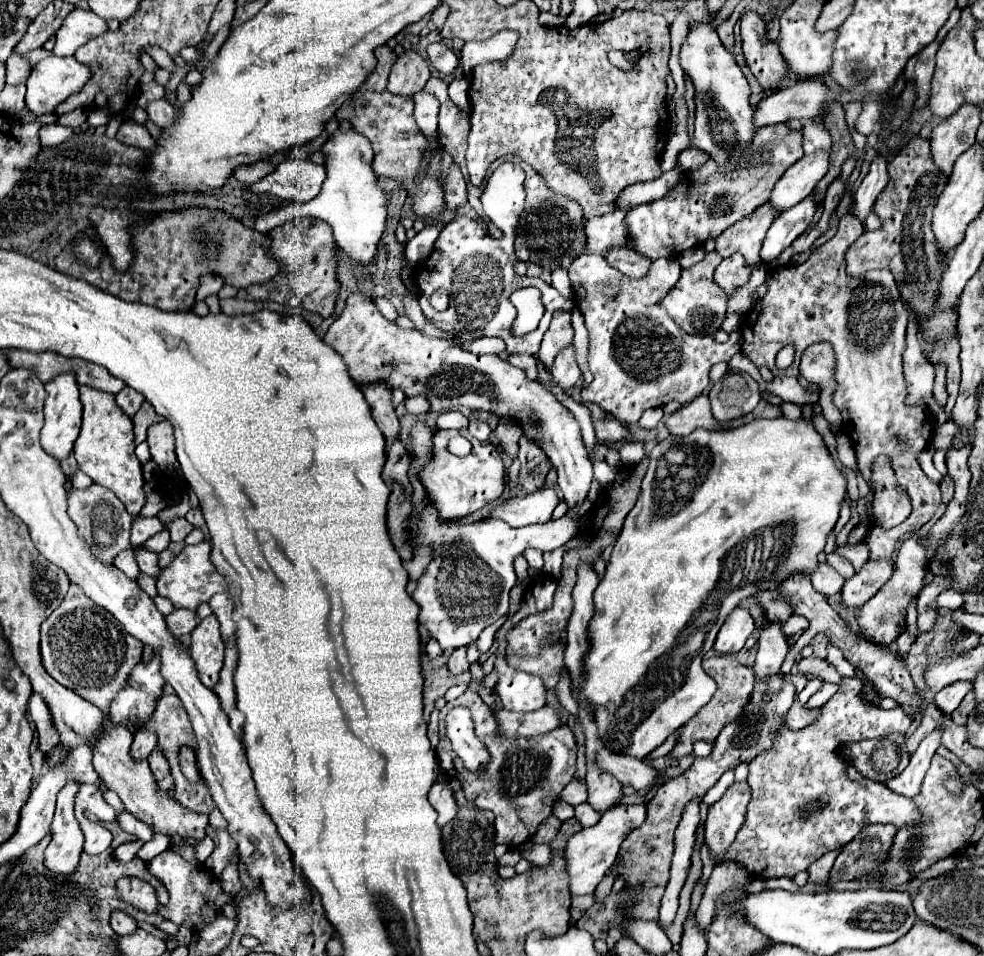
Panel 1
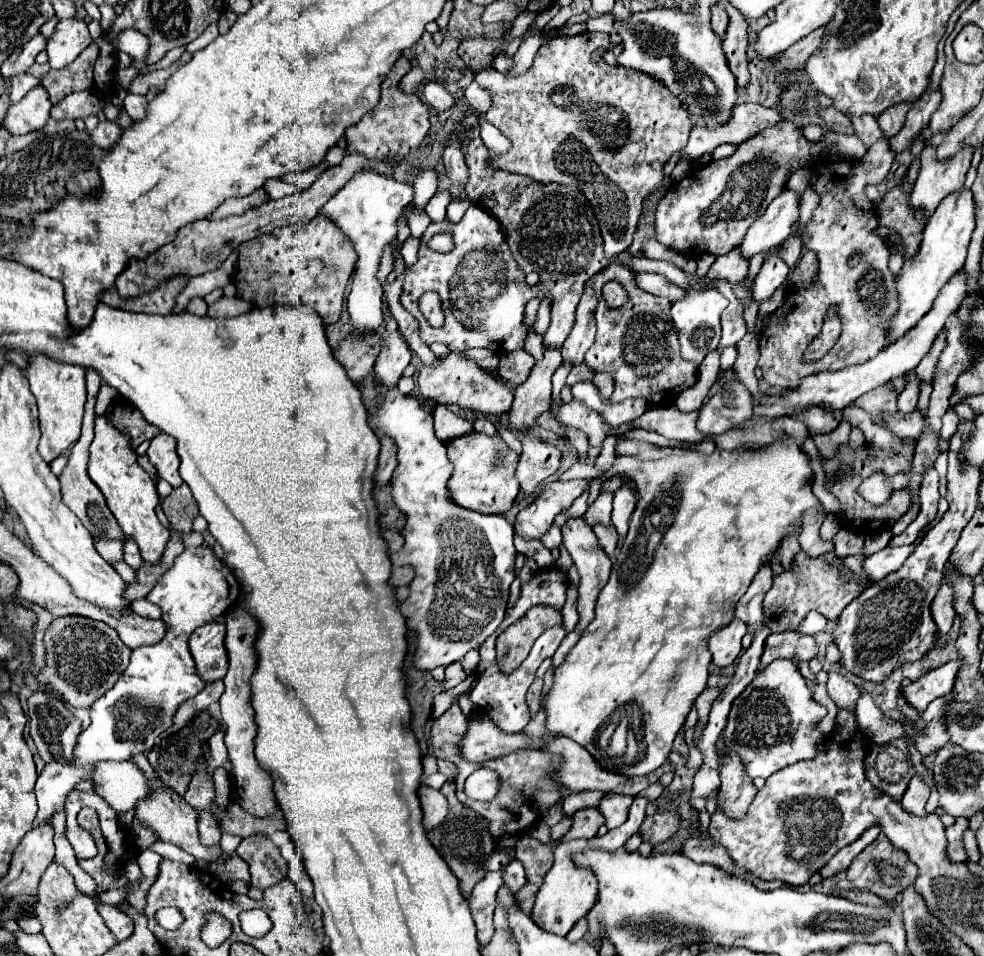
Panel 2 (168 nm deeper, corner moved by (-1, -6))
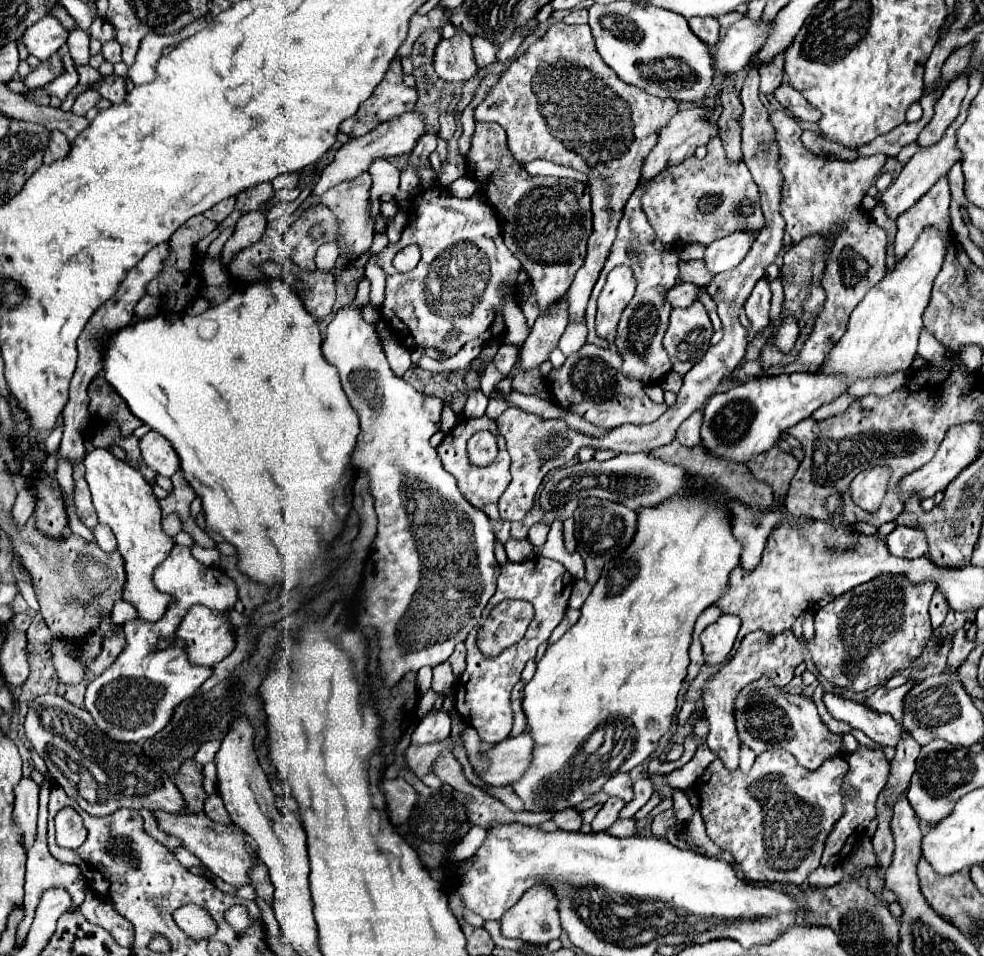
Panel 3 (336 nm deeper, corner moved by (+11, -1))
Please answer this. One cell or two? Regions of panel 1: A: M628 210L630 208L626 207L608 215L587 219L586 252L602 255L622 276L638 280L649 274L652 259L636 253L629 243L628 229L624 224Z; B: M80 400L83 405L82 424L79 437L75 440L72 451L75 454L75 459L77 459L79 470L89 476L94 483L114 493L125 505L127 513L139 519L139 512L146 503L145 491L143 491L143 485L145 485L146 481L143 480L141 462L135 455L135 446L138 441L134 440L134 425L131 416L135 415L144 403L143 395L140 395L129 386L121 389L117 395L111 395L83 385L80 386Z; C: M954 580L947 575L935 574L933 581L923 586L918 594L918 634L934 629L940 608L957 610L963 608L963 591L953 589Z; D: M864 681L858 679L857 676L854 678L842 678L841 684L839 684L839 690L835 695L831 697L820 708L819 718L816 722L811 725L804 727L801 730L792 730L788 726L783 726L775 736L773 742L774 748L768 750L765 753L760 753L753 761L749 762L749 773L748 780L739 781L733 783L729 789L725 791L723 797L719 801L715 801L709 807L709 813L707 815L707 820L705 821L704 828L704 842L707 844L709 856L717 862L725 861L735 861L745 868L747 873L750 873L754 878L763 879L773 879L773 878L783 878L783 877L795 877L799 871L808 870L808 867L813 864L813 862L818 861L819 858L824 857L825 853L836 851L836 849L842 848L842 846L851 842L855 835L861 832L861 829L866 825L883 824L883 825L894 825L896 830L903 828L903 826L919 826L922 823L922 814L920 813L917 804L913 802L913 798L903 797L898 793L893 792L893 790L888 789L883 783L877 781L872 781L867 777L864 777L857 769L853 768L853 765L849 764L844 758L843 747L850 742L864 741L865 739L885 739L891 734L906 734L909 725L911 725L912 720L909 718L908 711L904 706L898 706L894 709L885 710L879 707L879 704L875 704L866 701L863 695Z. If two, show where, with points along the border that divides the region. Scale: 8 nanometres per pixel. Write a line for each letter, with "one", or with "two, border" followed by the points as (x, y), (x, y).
A: two, border (632, 249), (616, 246), (611, 248), (605, 257)
B: two, border (115, 395), (114, 403), (130, 417)
C: two, border (951, 588), (943, 591), (936, 598), (936, 603), (940, 607)
D: two, border (748, 780), (751, 797), (744, 821), (734, 839), (717, 860)

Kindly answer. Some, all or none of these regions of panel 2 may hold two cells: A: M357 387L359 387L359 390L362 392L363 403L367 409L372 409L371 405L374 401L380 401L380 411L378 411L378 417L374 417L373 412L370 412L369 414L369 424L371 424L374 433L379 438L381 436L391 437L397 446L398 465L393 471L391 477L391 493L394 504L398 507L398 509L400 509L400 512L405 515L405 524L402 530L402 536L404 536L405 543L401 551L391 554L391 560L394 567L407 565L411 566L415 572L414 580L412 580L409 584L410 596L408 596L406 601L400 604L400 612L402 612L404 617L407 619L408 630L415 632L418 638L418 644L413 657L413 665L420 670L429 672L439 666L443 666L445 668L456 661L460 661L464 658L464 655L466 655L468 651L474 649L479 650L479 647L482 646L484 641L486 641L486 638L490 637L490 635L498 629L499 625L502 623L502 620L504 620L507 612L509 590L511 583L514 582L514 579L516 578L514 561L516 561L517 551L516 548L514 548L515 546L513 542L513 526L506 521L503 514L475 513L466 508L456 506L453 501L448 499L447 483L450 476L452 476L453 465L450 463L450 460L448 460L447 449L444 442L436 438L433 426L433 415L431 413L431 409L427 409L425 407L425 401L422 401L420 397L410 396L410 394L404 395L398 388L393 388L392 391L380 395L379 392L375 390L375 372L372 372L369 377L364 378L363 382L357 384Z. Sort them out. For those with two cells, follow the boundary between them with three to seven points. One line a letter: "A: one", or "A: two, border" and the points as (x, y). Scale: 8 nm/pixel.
A: one

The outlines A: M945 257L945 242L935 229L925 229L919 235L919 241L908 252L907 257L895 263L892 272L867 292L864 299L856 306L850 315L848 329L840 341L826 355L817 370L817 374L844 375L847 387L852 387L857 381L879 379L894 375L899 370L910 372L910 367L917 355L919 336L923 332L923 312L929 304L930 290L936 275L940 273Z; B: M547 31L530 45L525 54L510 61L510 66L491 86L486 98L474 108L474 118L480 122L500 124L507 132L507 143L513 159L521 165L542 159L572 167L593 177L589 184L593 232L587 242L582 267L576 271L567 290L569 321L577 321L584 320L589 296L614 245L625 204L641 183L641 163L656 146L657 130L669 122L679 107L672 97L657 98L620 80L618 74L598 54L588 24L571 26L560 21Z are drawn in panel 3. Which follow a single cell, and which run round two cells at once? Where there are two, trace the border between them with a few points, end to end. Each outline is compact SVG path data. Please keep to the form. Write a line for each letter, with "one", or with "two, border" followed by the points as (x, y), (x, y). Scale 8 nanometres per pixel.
A: one
B: one

